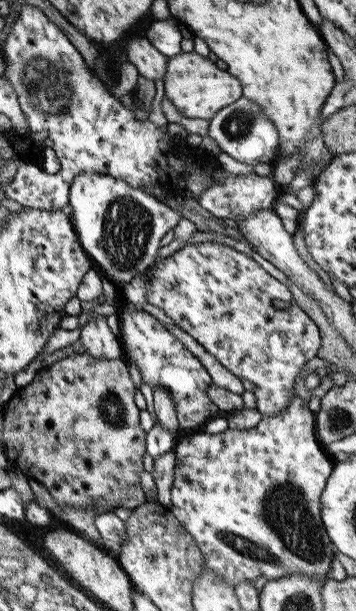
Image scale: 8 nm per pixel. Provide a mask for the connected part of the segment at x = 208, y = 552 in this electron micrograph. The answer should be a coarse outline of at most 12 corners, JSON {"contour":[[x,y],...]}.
{"contour":[[305,400],[175,441],[204,568],[331,578],[334,460]]}

